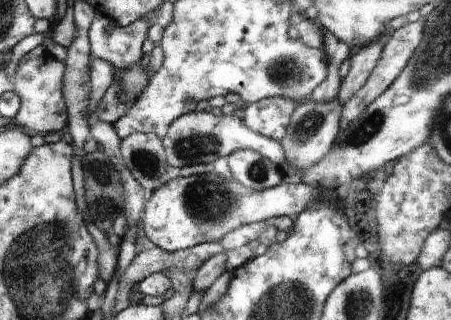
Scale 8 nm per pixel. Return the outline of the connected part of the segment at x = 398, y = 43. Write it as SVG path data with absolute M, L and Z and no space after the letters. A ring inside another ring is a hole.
M421 17L416 22L405 22L399 29L391 30L389 38L384 42L381 49L381 54L375 68L372 70L369 80L355 93L353 98L350 98L343 106L340 118L340 132L343 138L343 132L349 126L349 123L357 118L378 96L381 96L390 84L403 72L403 68L413 52L417 50L423 36L423 25L425 17Z

